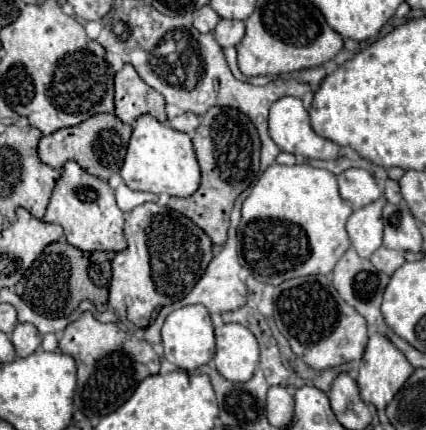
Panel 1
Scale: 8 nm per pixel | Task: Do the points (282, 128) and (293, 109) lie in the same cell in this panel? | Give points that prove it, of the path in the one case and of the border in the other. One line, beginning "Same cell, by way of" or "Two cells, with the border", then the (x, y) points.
Same cell, by way of (279, 126), (290, 116)

